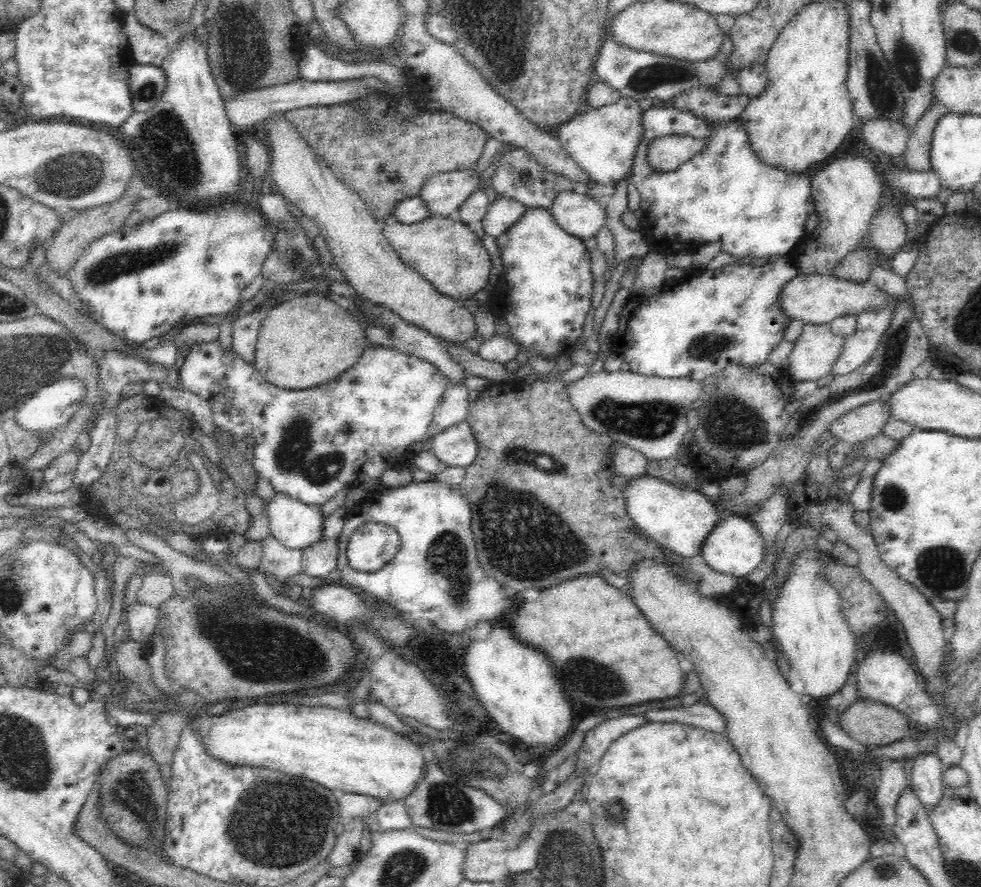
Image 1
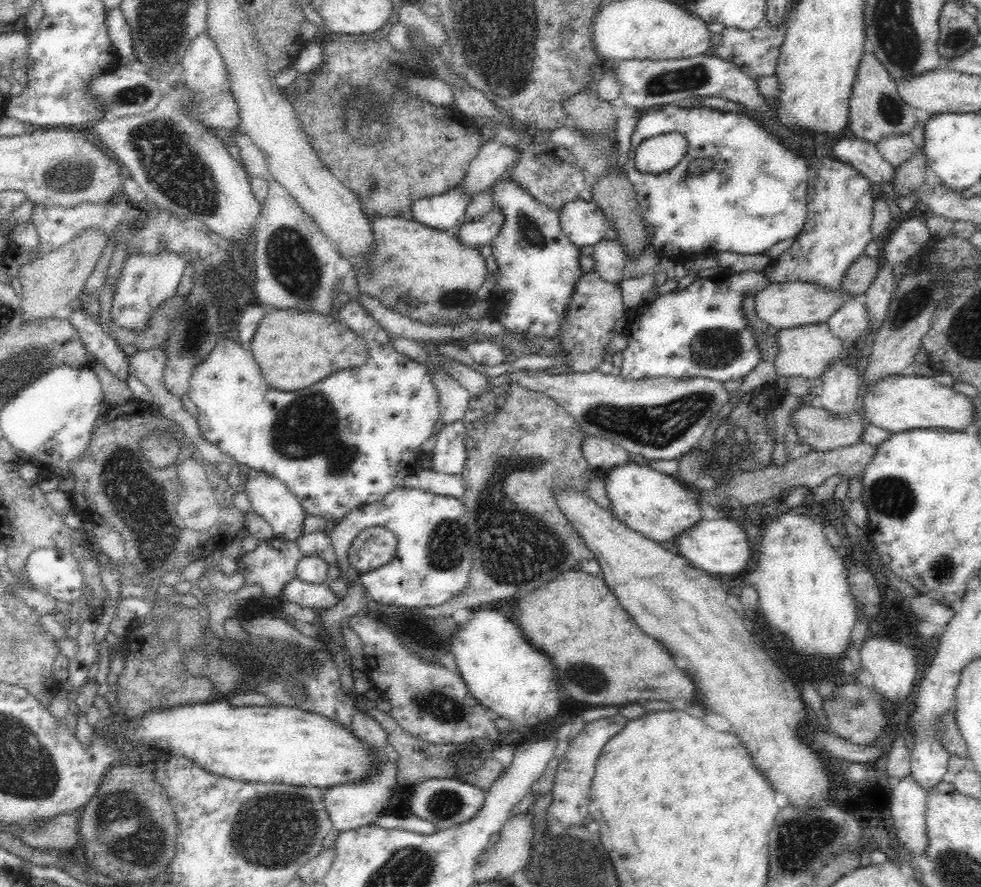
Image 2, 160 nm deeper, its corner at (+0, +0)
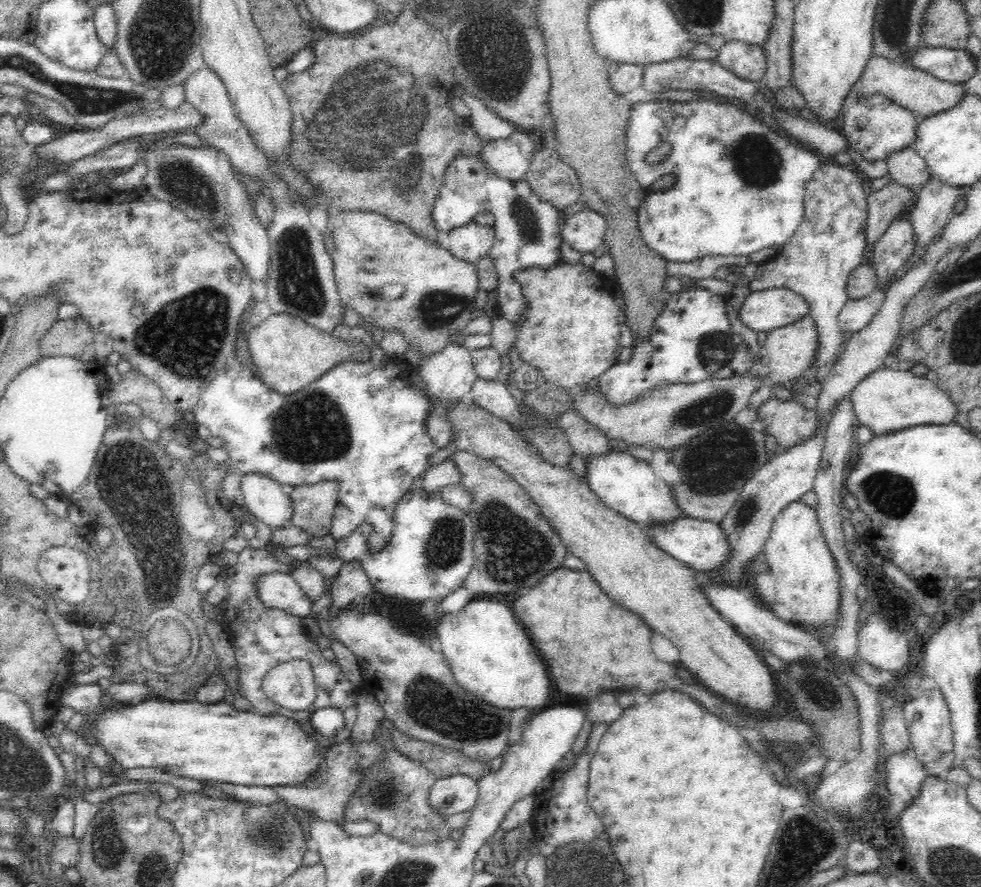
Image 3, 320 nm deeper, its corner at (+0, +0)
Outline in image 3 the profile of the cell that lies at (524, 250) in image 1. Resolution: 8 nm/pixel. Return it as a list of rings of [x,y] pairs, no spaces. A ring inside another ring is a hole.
[[[459,153],[452,159],[444,172],[444,182],[440,186],[440,192],[433,206],[432,218],[436,228],[449,232],[452,229],[467,225],[479,212],[489,212],[494,215],[494,243],[489,251],[489,257],[493,260],[497,270],[498,282],[496,297],[499,304],[500,314],[509,322],[518,322],[524,314],[524,295],[520,290],[520,284],[515,279],[515,274],[527,268],[539,266],[540,268],[552,268],[560,260],[560,233],[556,227],[558,220],[557,208],[542,200],[532,189],[526,178],[520,180],[508,180],[496,176],[480,155],[466,155]]]

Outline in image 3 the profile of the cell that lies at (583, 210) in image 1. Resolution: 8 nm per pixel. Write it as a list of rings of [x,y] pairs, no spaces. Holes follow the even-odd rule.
[[[586,207],[565,220],[561,234],[574,250],[590,254],[603,244],[606,229],[602,214]]]

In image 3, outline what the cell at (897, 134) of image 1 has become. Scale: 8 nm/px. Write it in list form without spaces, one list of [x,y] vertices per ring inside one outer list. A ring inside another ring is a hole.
[[[914,146],[894,152],[887,160],[887,166],[894,182],[908,187],[914,194],[918,194],[931,177],[926,161],[918,156]]]

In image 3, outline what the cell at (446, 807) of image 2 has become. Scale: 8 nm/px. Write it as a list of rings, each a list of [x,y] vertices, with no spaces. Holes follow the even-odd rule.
[[[466,775],[438,779],[429,792],[429,804],[438,814],[452,816],[476,804],[479,795],[477,780]]]

